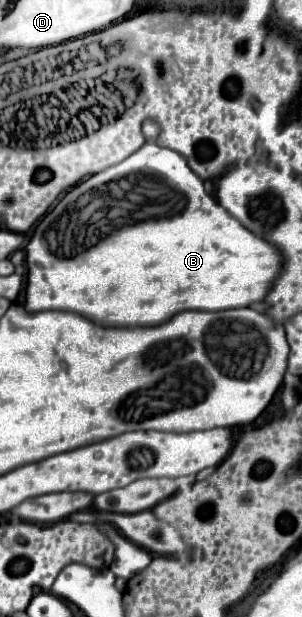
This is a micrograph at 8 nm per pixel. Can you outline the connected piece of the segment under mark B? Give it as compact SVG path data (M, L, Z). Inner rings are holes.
M144 122L142 126L144 134L146 134L146 144L136 150L132 156L128 156L124 162L116 164L116 166L110 166L106 168L104 172L98 172L94 176L90 176L88 180L84 180L82 184L78 184L74 190L70 190L44 218L42 222L34 228L34 236L30 240L30 244L26 246L26 252L28 252L28 294L26 294L26 304L28 304L28 310L30 312L42 312L42 310L66 310L66 312L76 312L76 314L82 314L84 318L100 324L100 326L158 326L166 320L170 320L174 314L178 312L184 312L184 310L210 310L210 312L218 312L218 310L230 310L230 308L244 308L244 306L250 306L254 302L262 302L266 298L266 294L270 292L272 284L276 282L276 278L280 276L282 272L282 254L278 252L276 246L268 244L266 240L254 236L248 228L242 228L242 224L238 224L238 220L234 220L234 216L230 216L220 204L214 202L212 196L206 194L204 190L204 184L198 176L194 176L194 172L190 172L186 160L174 152L174 150L166 150L166 148L160 148L154 140L156 140L156 134L158 134L158 126L154 122ZM122 182L126 186L126 182L130 184L130 188L124 188L124 192L136 192L136 194L172 194L166 202L160 202L160 204L154 204L160 206L160 216L158 218L144 218L144 220L138 220L134 224L126 224L126 226L120 226L120 228L114 228L108 236L104 236L102 240L96 240L96 228L94 228L94 222L90 222L92 214L98 212L98 210L104 210L104 206L108 208L108 204L102 204L102 200L106 198L104 194L108 194L106 190L122 190Z

